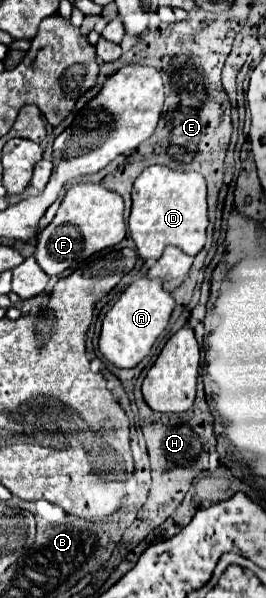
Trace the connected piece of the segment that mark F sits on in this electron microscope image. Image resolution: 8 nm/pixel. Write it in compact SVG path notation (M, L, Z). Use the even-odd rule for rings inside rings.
M77 183L67 191L55 219L39 235L35 259L47 275L61 277L67 269L73 269L77 263L89 259L93 253L121 243L125 235L127 225L123 219L121 195L105 189L103 185Z

